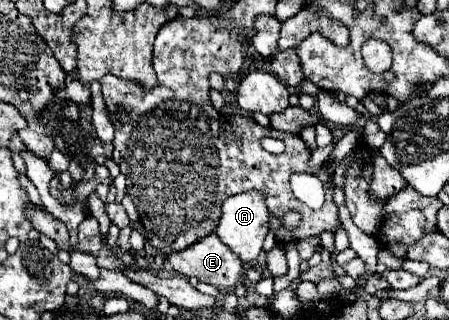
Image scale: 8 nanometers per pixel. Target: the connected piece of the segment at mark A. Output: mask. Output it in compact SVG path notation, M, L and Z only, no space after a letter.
M247 191L229 197L223 203L223 215L215 229L215 233L227 243L245 263L251 263L257 259L257 255L263 249L263 241L269 231L269 209L265 205L265 197L259 191Z

